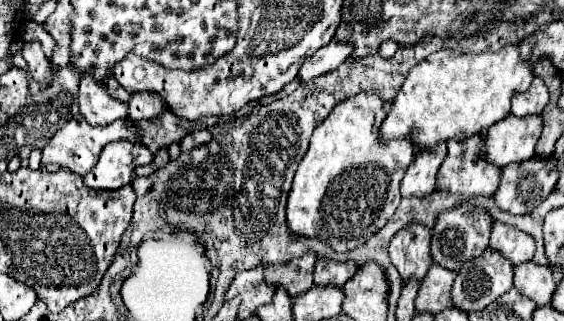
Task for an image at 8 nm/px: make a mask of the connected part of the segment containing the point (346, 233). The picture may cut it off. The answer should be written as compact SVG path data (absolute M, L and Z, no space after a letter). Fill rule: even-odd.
M360 93L358 97L350 97L348 101L338 103L332 109L332 113L314 129L306 157L302 157L292 181L292 189L288 193L286 221L290 237L294 239L318 237L334 251L350 251L364 245L394 215L394 211L400 205L400 181L410 161L414 159L414 147L406 139L394 139L390 143L380 145L378 113L384 113L386 117L384 101L372 93L370 95Z

